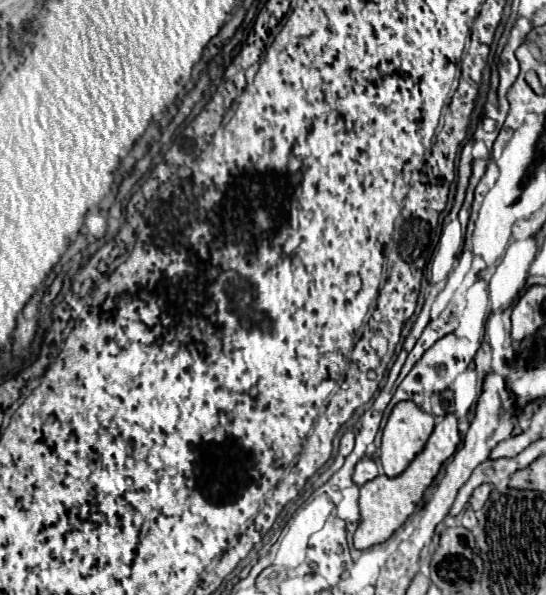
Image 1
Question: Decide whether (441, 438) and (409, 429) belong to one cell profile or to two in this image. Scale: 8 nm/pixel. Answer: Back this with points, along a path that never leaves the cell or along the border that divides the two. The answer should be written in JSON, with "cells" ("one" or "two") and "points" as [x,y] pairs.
{"cells":"two","points":[[406,470],[406,467],[410,465],[414,457],[417,457],[418,453],[421,453],[422,449],[426,446],[435,425]]}

